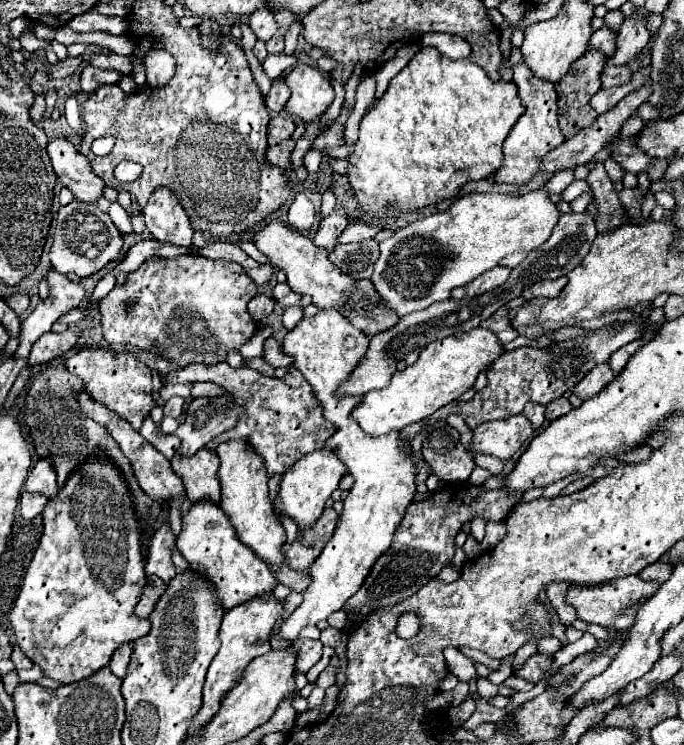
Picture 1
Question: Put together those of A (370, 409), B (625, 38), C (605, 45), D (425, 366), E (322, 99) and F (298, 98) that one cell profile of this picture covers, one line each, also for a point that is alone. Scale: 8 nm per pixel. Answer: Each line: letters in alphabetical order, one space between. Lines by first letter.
A D
B
C
E F

